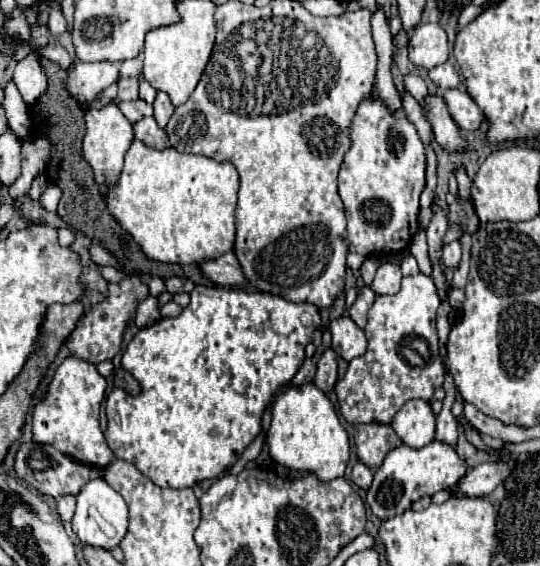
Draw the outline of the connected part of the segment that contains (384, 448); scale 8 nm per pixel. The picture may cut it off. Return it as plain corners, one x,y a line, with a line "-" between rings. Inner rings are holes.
359,424
355,434
355,450
359,460
369,466
371,470
377,470
383,464
383,458
389,450
401,446
401,438
395,434
391,424

